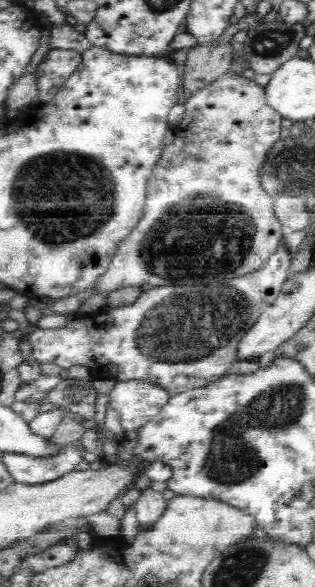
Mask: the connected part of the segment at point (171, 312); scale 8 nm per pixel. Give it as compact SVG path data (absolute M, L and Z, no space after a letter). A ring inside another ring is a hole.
M281 226L280 228L280 238L278 238L279 244L277 245L276 251L266 259L263 266L260 266L258 270L252 270L252 272L246 272L242 276L234 276L230 280L226 280L224 284L218 283L215 286L208 284L182 284L182 286L153 286L152 289L141 291L140 296L132 302L132 304L127 304L126 306L121 306L120 309L110 309L105 308L101 312L97 312L95 315L82 316L74 321L72 321L68 326L62 328L34 328L34 331L29 334L29 342L32 346L31 358L41 362L54 362L60 367L70 367L74 364L79 364L80 366L86 366L93 375L95 381L122 381L122 380L132 380L132 378L149 378L152 382L159 382L162 387L168 389L171 394L180 393L186 390L191 390L194 388L201 388L207 386L222 377L222 374L230 368L230 362L234 360L234 350L238 346L240 338L246 331L258 320L258 317L270 306L274 304L276 298L279 297L281 293L283 284L289 278L289 266L291 264L291 252L288 248L286 241L286 236L290 234L290 228L286 226Z

